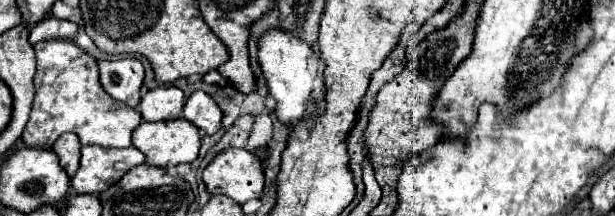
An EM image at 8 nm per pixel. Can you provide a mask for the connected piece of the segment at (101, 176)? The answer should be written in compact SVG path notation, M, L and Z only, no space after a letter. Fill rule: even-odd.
M83 146L81 164L71 180L71 186L73 190L105 190L117 184L133 166L143 162L143 152L133 146L121 150Z

